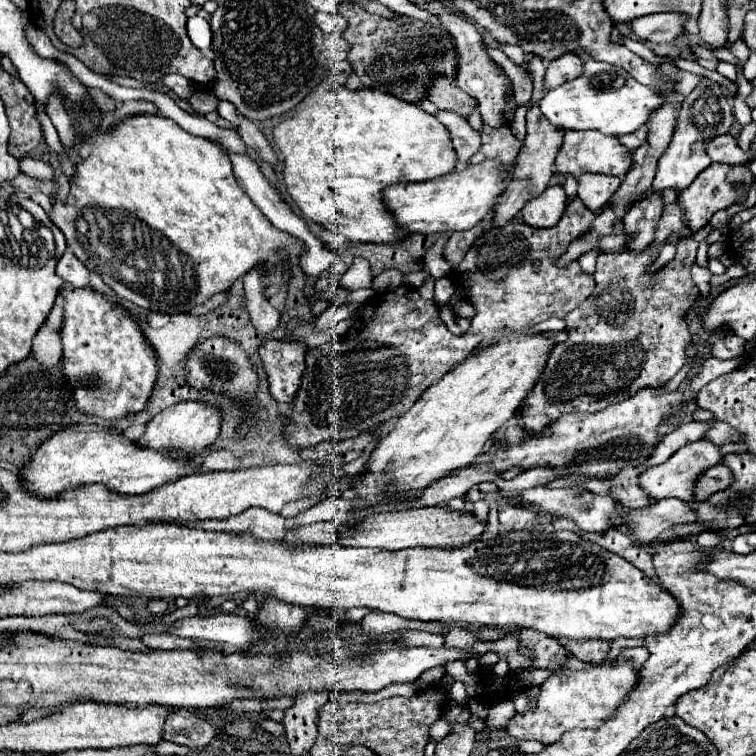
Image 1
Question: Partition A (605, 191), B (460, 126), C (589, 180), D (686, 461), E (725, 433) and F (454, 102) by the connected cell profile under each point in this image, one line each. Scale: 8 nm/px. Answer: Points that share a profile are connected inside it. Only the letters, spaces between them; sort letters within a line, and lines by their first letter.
A C
B
D
E
F

